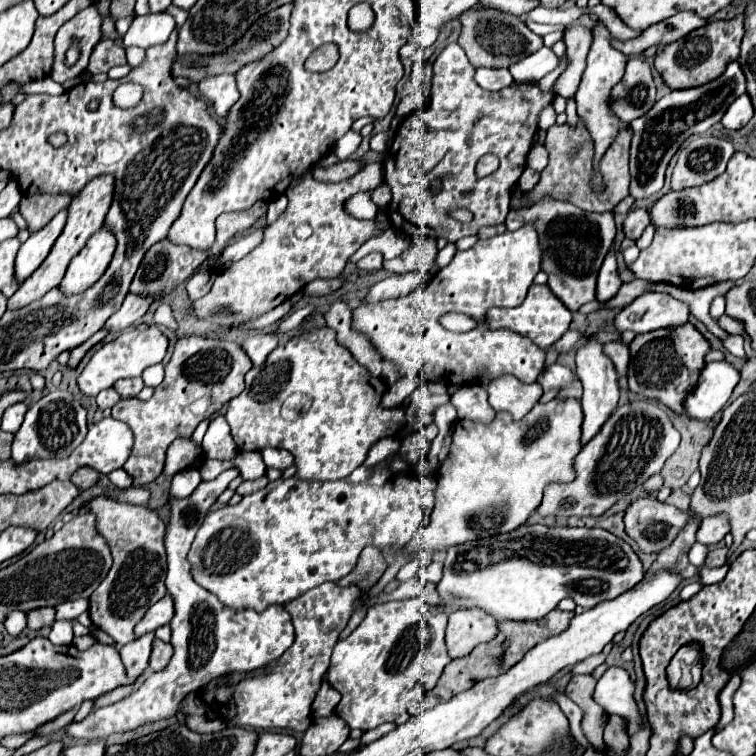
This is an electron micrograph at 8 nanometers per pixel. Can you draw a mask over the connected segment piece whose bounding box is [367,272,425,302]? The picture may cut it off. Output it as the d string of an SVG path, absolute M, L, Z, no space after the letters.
M405 272L405 274L391 274L389 278L377 282L371 292L367 294L367 302L393 298L393 296L405 296L411 290L419 288L423 284L425 276L421 272Z

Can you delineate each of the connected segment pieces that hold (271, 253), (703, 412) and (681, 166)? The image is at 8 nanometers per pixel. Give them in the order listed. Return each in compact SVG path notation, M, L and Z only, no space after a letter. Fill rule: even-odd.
M365 164L355 176L337 184L319 182L309 172L293 180L285 192L289 198L285 214L275 224L267 226L265 238L255 250L217 274L209 294L193 302L195 316L227 326L231 322L253 318L279 306L289 296L305 288L311 280L341 276L349 258L375 234L375 228L379 228L379 222L375 220L357 220L347 216L343 204L351 194L365 188L375 188L381 182L381 164ZM303 228L307 230L305 234ZM221 306L231 308L239 316L235 320L213 320L211 314Z
M729 362L707 364L699 376L697 388L689 392L683 402L683 414L693 420L711 420L727 404L737 382L739 370Z
M699 136L691 140L679 150L679 160L671 176L671 188L683 190L717 178L723 174L733 152L733 144L723 138Z

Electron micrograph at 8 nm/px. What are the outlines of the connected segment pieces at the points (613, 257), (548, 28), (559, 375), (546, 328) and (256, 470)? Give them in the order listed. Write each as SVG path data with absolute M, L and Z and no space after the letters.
M611 250L599 270L599 278L597 278L597 300L605 302L609 298L613 298L621 286L621 278L617 272L617 250Z
M527 22L527 26L535 32L535 34L539 34L539 36L545 36L545 34L549 34L549 32L555 32L555 30L565 30L565 26L553 26L553 24L537 24L537 22Z
M553 364L553 366L547 366L543 370L543 374L537 378L537 382L543 386L543 390L561 390L569 384L573 384L577 380L577 376L567 368L567 366L561 366L561 364Z
M533 284L523 304L515 308L489 308L485 316L485 324L491 330L499 330L499 328L513 330L517 334L531 338L543 350L547 350L553 342L557 342L563 336L563 332L569 328L569 322L571 322L571 310L567 310L567 306L549 290L547 284L543 286Z
M239 452L233 460L229 460L229 466L237 466L243 480L257 480L267 472L261 452Z

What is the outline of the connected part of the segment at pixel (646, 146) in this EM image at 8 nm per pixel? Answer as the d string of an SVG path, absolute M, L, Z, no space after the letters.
M733 60L731 64L727 64L723 76L711 80L711 84L703 84L699 88L671 90L667 96L657 100L647 114L633 120L629 124L633 130L631 154L629 154L629 170L631 170L629 194L633 198L649 198L657 194L665 182L665 168L671 156L683 144L683 140L689 138L691 134L707 132L713 124L717 124L723 118L725 110L735 102L735 98L745 94L745 90L747 90L747 80L743 76L741 64Z

